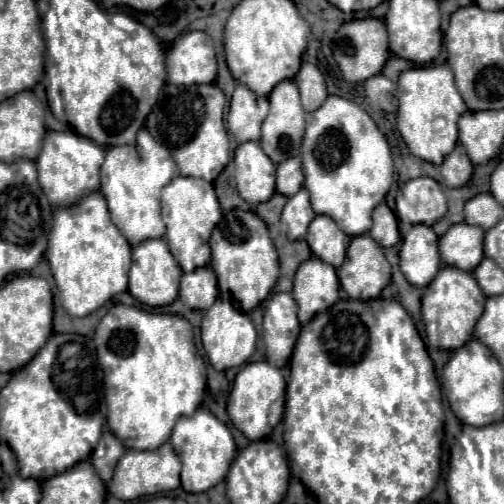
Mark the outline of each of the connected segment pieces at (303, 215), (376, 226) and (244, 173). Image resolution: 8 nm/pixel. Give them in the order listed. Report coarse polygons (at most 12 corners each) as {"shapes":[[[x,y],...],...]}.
{"shapes":[[[303,187],[287,199],[281,225],[301,239],[315,213]],[[381,203],[373,211],[369,235],[381,247],[401,240],[397,211]],[[257,141],[241,143],[233,161],[247,203],[275,193],[275,165]]]}

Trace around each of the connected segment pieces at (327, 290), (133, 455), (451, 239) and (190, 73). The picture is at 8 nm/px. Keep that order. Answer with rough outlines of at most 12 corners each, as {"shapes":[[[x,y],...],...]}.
{"shapes":[[[303,261],[293,279],[299,321],[339,299],[335,267]],[[171,443],[129,449],[107,491],[123,501],[179,487]],[[451,225],[439,239],[443,265],[473,271],[483,259],[483,229]],[[187,31],[167,53],[173,85],[213,83],[217,59],[205,31]]]}

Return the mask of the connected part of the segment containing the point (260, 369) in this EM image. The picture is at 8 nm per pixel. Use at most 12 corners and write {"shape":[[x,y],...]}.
{"shape":[[267,361],[235,377],[227,413],[249,439],[281,421],[285,379]]}

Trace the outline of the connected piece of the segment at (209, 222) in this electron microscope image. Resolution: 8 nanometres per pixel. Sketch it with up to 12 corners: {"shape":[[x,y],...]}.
{"shape":[[175,177],[161,191],[165,241],[193,271],[221,219],[213,183]]}

